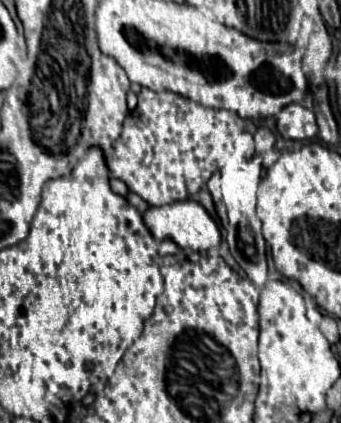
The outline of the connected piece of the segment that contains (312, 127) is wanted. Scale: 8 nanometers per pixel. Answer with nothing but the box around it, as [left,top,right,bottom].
[278,104,318,140]

